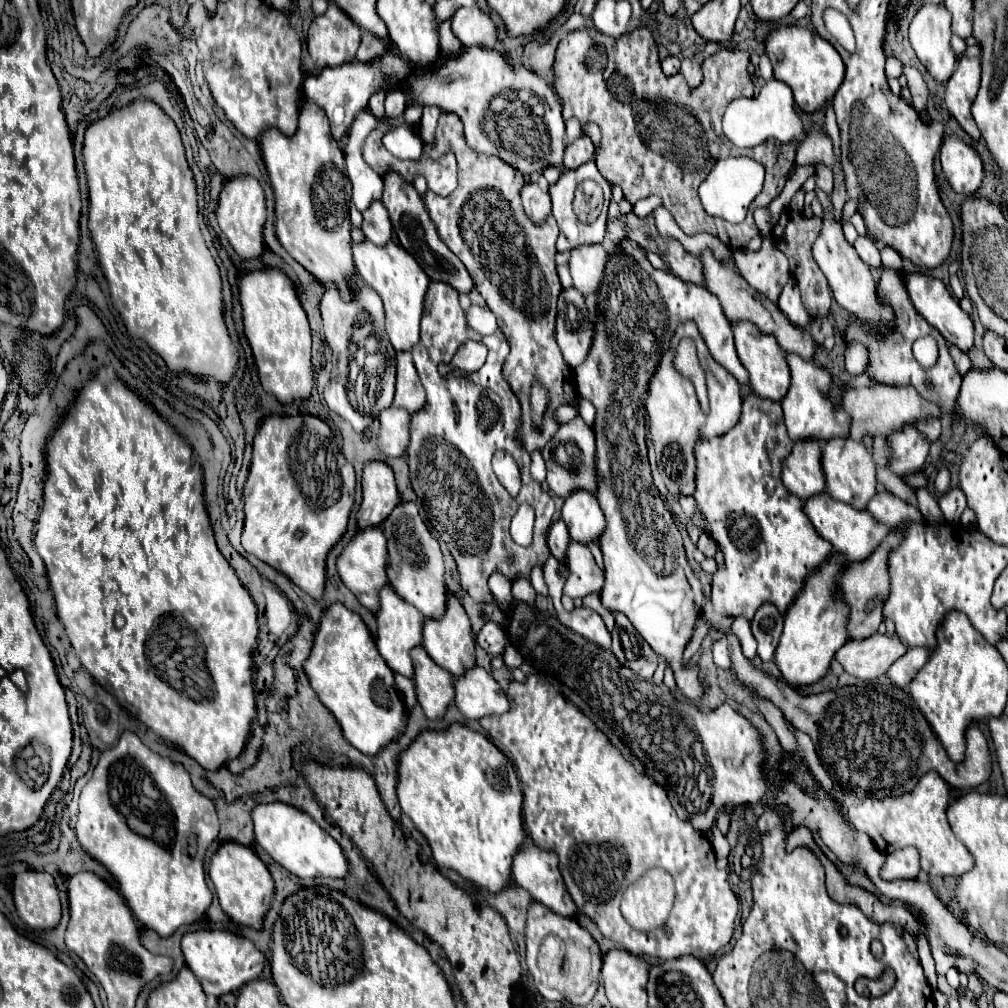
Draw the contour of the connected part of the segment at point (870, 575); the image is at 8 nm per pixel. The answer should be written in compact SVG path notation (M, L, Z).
M901 526L897 532L891 532L883 544L863 562L851 562L847 564L839 586L843 592L845 602L851 606L851 618L849 618L849 636L851 638L867 638L877 632L877 628L883 624L883 604L889 596L889 554L903 542L905 526Z

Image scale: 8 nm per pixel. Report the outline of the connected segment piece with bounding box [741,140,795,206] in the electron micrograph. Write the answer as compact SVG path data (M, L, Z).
M767 140L765 144L751 148L747 152L741 152L741 154L747 154L747 156L759 160L761 164L765 164L767 180L765 180L765 190L763 190L763 206L769 204L781 192L781 186L785 186L787 176L793 170L793 162L795 162L793 144L775 146L773 140Z

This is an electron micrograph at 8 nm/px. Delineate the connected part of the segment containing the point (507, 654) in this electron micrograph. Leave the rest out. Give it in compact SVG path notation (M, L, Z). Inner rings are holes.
M507 644L507 648L503 650L503 660L505 660L505 664L507 666L511 666L511 668L519 668L521 666L521 656L519 656L519 652L511 646L511 644Z

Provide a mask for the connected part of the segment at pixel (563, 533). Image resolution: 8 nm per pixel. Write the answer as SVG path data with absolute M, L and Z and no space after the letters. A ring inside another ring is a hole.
M563 520L555 522L551 528L549 528L549 534L547 534L547 546L551 550L551 554L557 558L557 560L565 560L565 550L567 550L567 544L569 544L569 532L567 532L567 526L563 524Z

